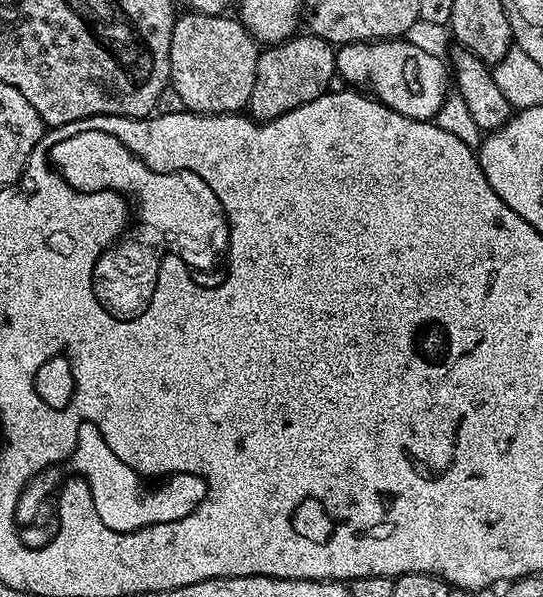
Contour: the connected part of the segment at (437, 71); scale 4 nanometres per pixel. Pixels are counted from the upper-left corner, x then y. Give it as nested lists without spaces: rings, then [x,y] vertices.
[[[406,37],[375,39],[373,43],[343,43],[336,51],[336,71],[343,84],[362,89],[367,83],[373,98],[409,119],[430,121],[448,98],[448,67],[438,55]]]

